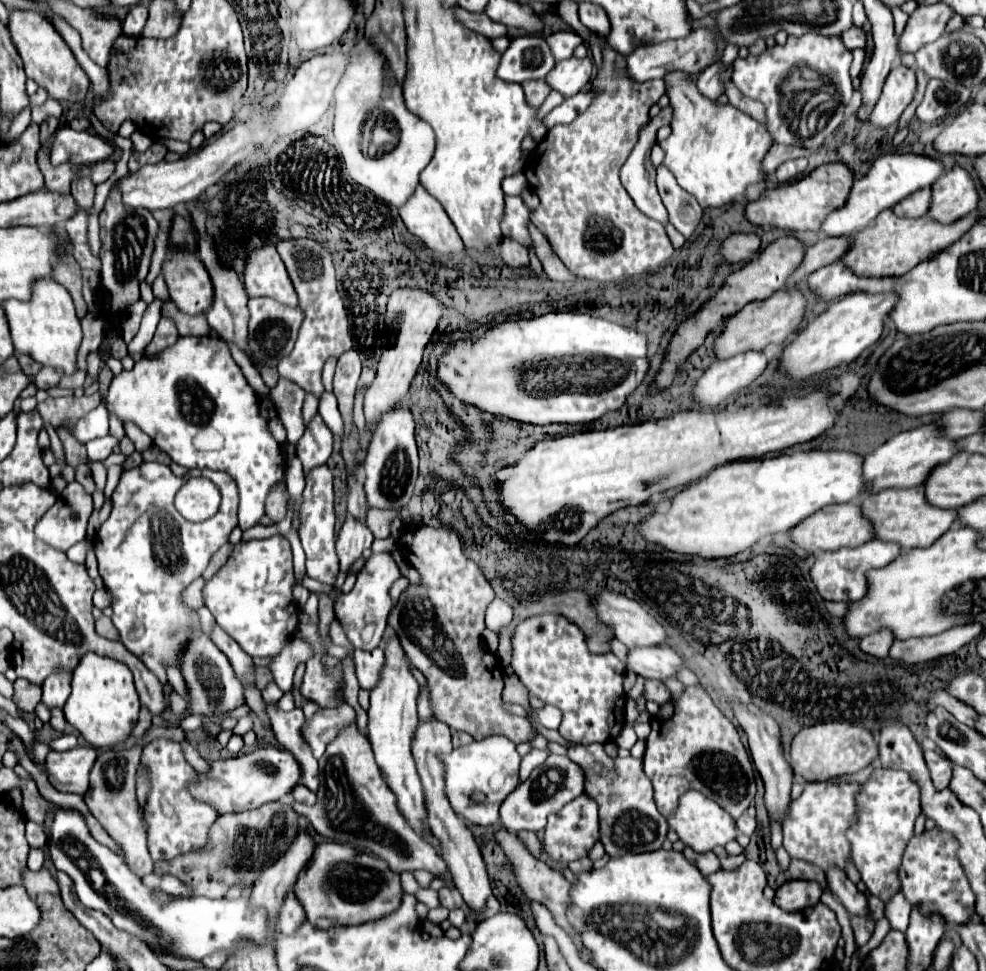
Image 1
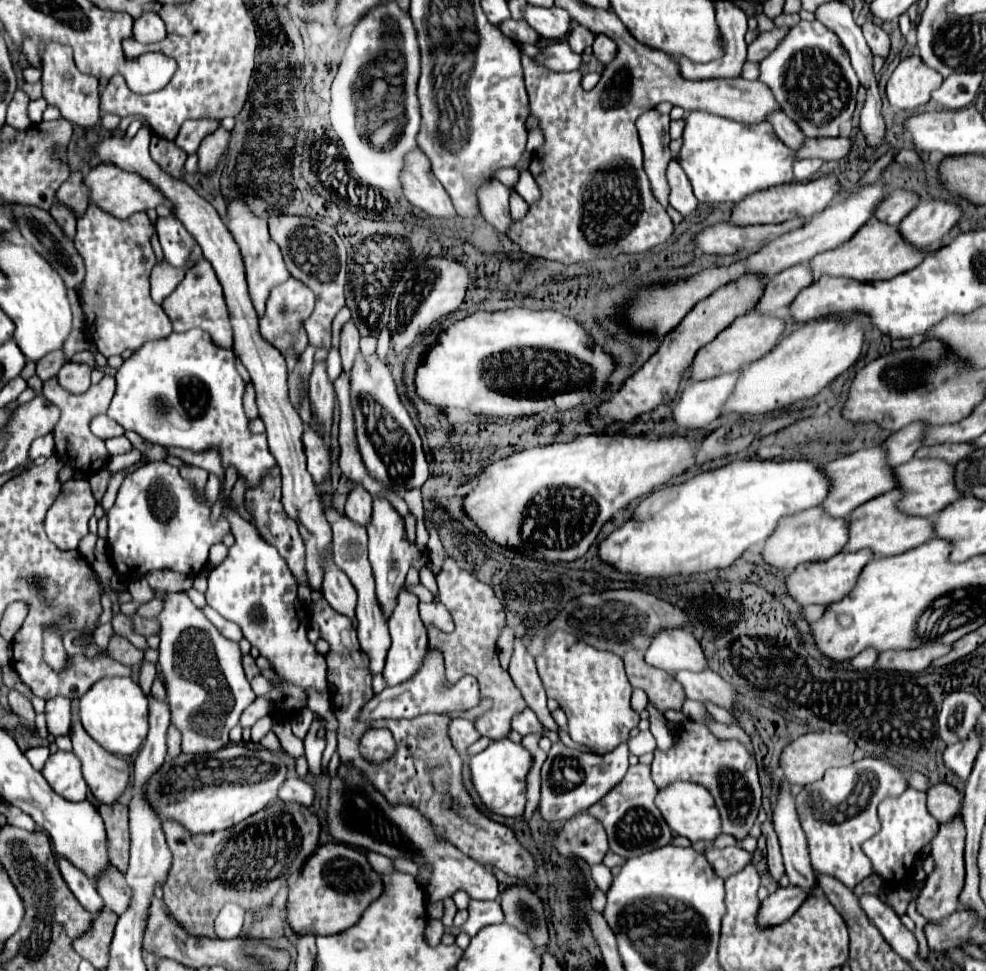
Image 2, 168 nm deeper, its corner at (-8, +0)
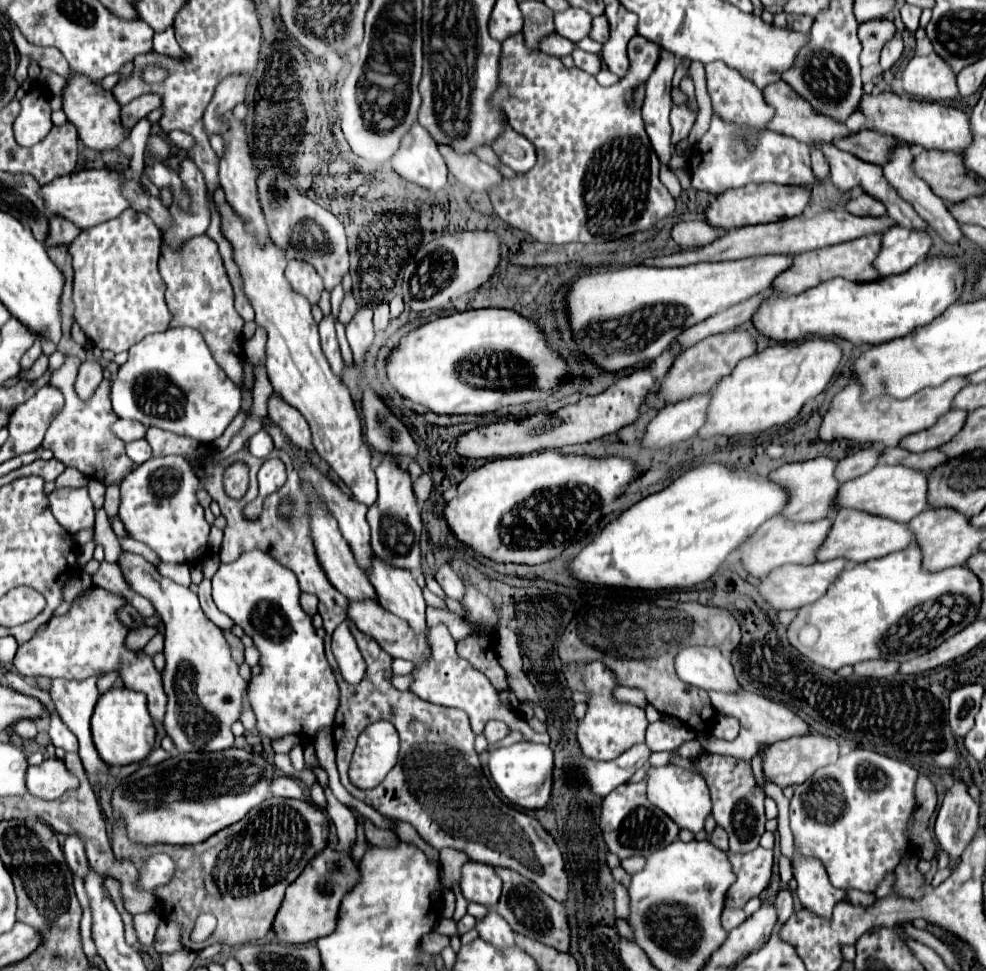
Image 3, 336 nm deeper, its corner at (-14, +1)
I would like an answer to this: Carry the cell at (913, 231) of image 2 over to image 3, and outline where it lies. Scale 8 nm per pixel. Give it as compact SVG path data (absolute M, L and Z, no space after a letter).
M894 225L884 233L884 245L880 249L874 267L882 277L906 273L910 267L926 259L934 237L930 231L906 229L902 225Z

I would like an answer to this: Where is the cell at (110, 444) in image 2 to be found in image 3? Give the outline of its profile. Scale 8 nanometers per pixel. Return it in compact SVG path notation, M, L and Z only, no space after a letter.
M144 439L126 443L126 453L128 453L128 457L130 457L136 465L142 465L144 461L148 461L148 459L152 457L152 449L148 447L148 443L146 443Z

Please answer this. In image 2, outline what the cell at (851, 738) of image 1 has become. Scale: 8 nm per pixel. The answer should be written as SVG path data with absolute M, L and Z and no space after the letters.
M808 732L808 734L802 734L796 740L792 740L782 750L780 768L784 772L786 782L806 786L806 784L816 782L818 778L822 778L822 774L828 768L848 766L854 760L854 750L856 750L856 742L852 738L848 738L846 734L842 734L842 732Z

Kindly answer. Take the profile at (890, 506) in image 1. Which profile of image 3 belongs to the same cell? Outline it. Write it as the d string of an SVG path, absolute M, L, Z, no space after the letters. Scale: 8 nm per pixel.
M840 509L836 513L834 525L828 533L828 539L818 553L818 559L828 561L828 559L844 557L848 561L862 563L868 559L880 559L884 555L902 551L902 549L914 545L914 539L916 537L912 537L912 531L908 529L906 523L898 523L898 521L878 517L878 515L872 515L866 511L858 511L858 509Z

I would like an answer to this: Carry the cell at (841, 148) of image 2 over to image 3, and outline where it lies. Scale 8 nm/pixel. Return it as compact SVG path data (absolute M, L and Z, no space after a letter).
M864 129L858 133L850 133L848 137L840 137L834 141L834 145L840 151L848 151L852 155L856 155L858 159L866 161L866 163L878 163L882 165L884 159L888 157L888 151L894 145L894 139L890 139L888 135L876 133L874 129Z

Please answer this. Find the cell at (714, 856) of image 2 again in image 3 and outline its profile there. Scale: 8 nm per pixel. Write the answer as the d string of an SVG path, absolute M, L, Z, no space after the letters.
M756 847L752 853L728 853L736 883L728 889L726 905L744 907L748 899L760 895L770 881L774 853Z

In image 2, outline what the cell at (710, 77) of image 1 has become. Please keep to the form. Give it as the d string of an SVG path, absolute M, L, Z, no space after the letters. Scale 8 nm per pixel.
M774 28L770 32L762 32L750 46L748 46L748 60L762 62L788 34L790 28Z

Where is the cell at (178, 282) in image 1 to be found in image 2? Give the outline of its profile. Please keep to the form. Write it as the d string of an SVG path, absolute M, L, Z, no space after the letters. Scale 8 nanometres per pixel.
M158 216L156 232L166 260L172 266L186 266L186 258L190 256L190 250L196 244L196 240L192 238L192 234L186 232L182 222L178 222L174 216Z

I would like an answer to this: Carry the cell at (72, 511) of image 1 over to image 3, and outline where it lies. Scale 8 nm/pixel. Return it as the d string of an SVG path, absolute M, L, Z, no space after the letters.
M60 487L50 493L50 509L56 521L72 535L94 527L94 505L86 487Z

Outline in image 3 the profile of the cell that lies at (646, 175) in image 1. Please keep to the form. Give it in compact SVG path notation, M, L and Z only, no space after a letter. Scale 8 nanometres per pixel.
M662 53L654 73L648 79L646 97L642 103L642 119L650 143L662 165L668 165L672 159L672 141L670 141L670 109L672 109L672 75L676 69L676 57L672 53Z

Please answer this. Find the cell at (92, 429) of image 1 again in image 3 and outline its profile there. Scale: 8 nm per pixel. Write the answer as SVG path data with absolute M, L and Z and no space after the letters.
M118 419L112 425L112 431L122 439L122 441L136 441L142 439L146 433L146 427L140 425L138 421L126 421L126 419Z

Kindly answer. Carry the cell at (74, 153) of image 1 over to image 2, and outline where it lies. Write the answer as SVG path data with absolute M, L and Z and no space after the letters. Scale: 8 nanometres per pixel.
M140 128L140 132L132 138L104 138L96 146L96 154L100 156L102 162L110 162L126 172L140 174L146 178L152 186L158 186L158 190L166 196L166 200L172 204L172 210L176 218L184 224L184 228L194 236L194 240L202 246L204 258L212 264L220 284L224 286L224 296L226 304L232 316L232 328L234 328L234 352L240 356L242 364L246 366L252 384L256 388L256 402L260 410L260 420L266 426L266 436L268 436L268 446L272 456L276 458L276 464L282 470L282 506L286 514L298 524L300 536L306 546L306 574L308 582L314 590L320 590L322 580L324 580L324 550L332 542L332 530L330 524L324 516L324 502L318 492L318 486L314 484L312 476L306 470L306 454L302 450L302 430L304 422L298 418L294 406L290 404L288 398L288 384L286 384L286 362L282 354L266 340L260 338L258 332L258 316L254 314L252 300L248 296L248 286L246 286L246 272L244 272L244 262L238 250L238 244L234 242L232 234L220 220L218 212L214 210L212 204L208 204L198 192L184 180L170 176L164 172L150 156L148 144L150 144L150 130Z

